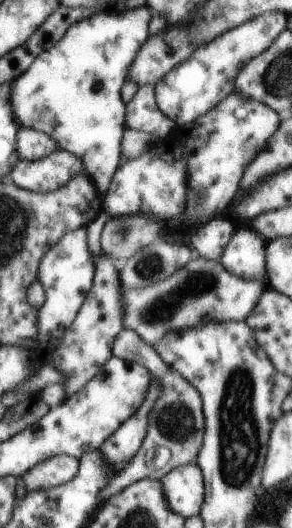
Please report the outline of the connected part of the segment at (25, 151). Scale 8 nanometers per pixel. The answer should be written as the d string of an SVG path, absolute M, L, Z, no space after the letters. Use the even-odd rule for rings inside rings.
M20 128L17 136L17 151L21 160L34 162L44 160L59 149L58 143L46 133Z

